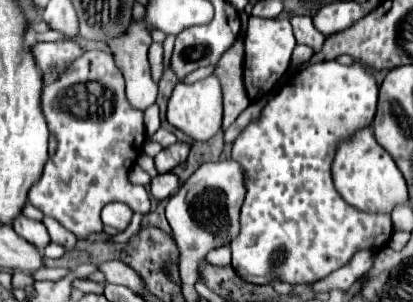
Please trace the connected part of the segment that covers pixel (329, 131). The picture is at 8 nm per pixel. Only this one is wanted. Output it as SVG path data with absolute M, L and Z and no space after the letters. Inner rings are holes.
M336 60L334 62L318 62L318 64L312 64L308 66L306 70L300 70L296 72L290 82L264 106L262 114L258 120L250 122L242 134L238 136L238 140L234 142L232 146L232 158L242 166L244 170L244 182L246 182L246 200L244 200L244 206L242 206L242 214L240 214L240 224L242 224L242 230L240 230L240 236L236 240L232 240L230 248L232 248L232 266L236 270L236 274L250 282L250 284L272 284L274 280L280 280L280 282L288 282L288 284L312 284L312 282L318 282L322 278L326 278L330 272L346 266L352 256L358 252L358 250L370 250L370 252L380 252L388 246L388 240L392 236L392 220L388 214L362 214L360 210L352 208L350 204L346 204L342 200L342 196L338 194L338 190L334 188L334 182L332 182L332 160L334 160L334 154L338 150L338 144L340 140L346 140L350 136L354 136L358 130L362 128L368 128L372 126L372 120L374 120L374 114L376 114L376 102L378 102L378 84L376 84L376 78L372 76L370 68L366 68L364 64L356 62L354 66L342 66L338 64Z

